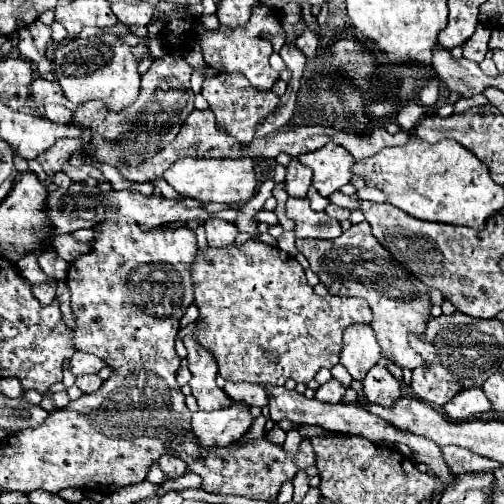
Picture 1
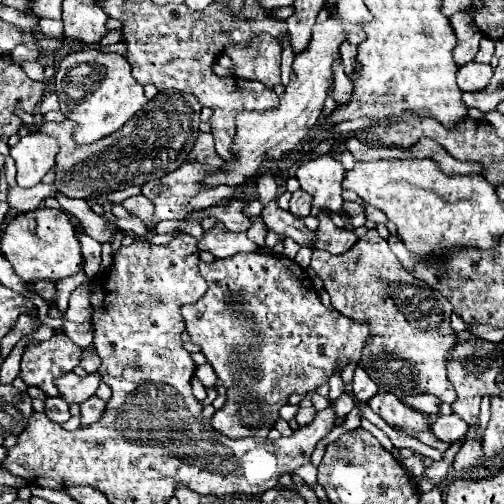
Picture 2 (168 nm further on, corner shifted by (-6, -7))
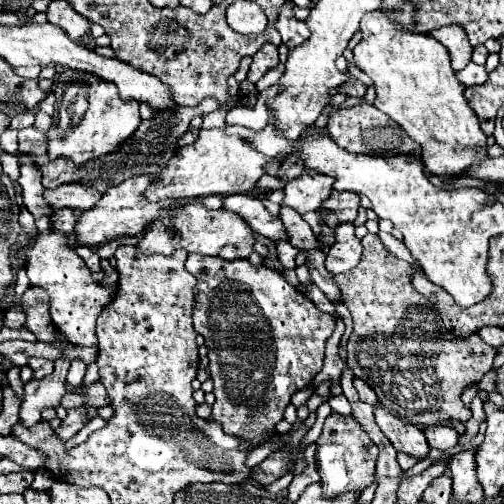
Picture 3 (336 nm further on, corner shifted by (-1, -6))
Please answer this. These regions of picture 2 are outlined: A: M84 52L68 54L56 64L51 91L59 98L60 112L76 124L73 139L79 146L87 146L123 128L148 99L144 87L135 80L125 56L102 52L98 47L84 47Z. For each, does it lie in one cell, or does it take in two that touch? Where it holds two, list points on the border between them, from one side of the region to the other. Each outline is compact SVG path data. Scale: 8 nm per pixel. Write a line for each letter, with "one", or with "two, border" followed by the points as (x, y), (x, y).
A: one

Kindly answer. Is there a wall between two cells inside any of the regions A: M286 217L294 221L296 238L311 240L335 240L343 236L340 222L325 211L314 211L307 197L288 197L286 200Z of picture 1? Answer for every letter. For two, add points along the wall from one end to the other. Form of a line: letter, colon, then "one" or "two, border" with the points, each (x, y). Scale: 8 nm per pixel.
A: one

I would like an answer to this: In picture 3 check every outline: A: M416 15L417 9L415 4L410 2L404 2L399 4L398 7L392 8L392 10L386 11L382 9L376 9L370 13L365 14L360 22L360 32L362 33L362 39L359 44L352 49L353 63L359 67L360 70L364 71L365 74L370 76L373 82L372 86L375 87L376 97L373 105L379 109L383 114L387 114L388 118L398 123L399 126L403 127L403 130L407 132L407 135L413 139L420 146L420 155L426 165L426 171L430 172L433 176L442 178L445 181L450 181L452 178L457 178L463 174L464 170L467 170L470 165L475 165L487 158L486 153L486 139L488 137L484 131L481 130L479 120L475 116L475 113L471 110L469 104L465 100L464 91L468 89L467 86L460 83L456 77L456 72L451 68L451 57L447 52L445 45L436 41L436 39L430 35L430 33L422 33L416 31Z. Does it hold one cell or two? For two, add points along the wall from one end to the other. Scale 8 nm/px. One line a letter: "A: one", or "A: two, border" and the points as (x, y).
A: one

